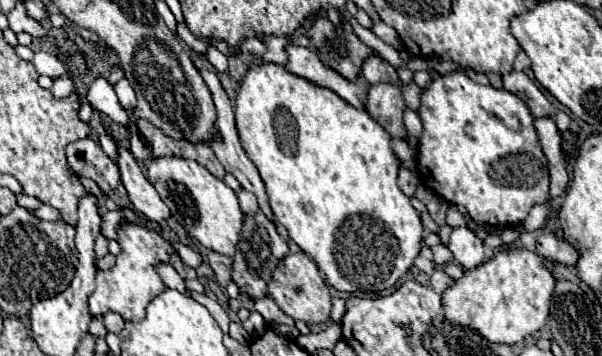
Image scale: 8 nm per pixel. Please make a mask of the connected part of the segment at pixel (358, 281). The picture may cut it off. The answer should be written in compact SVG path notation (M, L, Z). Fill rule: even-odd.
M263 62L257 68L249 68L247 74L241 80L237 98L235 98L235 122L237 122L237 130L239 130L239 138L241 138L241 146L247 152L247 156L253 160L253 164L257 166L267 194L269 194L269 204L271 210L275 214L275 220L279 224L283 224L289 232L289 238L307 254L315 260L315 264L319 266L319 270L323 272L325 280L329 286L333 286L335 290L341 292L351 292L351 294L369 294L369 292L383 292L391 286L395 286L411 268L413 260L417 258L419 250L421 250L421 240L423 240L423 224L421 218L417 214L417 210L411 206L409 198L399 190L397 186L397 170L399 170L399 160L391 148L391 136L383 130L381 124L377 124L365 110L353 108L349 102L345 102L343 98L339 98L333 90L317 86L297 74L291 74L285 66L279 64L271 64L271 62Z

